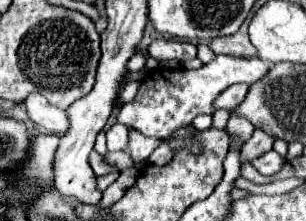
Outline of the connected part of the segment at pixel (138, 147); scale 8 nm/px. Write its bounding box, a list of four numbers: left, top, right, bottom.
[128,131,160,167]

